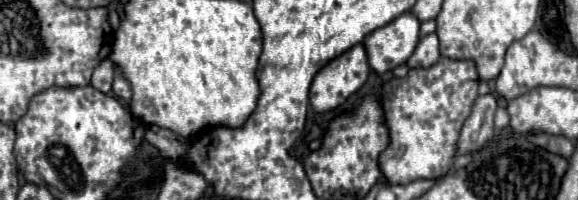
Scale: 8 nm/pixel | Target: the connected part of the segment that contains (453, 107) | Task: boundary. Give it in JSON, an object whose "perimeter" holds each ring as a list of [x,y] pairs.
{"perimeter":[[[440,58],[430,68],[412,68],[404,78],[392,78],[380,90],[390,128],[390,146],[380,154],[380,170],[390,184],[410,184],[420,178],[442,178],[452,170],[460,128],[478,96],[478,74],[470,60]]]}

